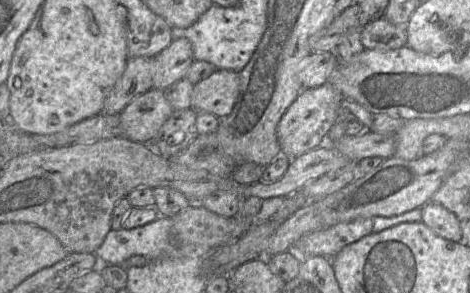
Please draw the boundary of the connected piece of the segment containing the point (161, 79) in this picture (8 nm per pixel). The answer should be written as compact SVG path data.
M178 38L153 57L152 86L164 90L176 81L185 78L194 62L193 48L187 38Z

